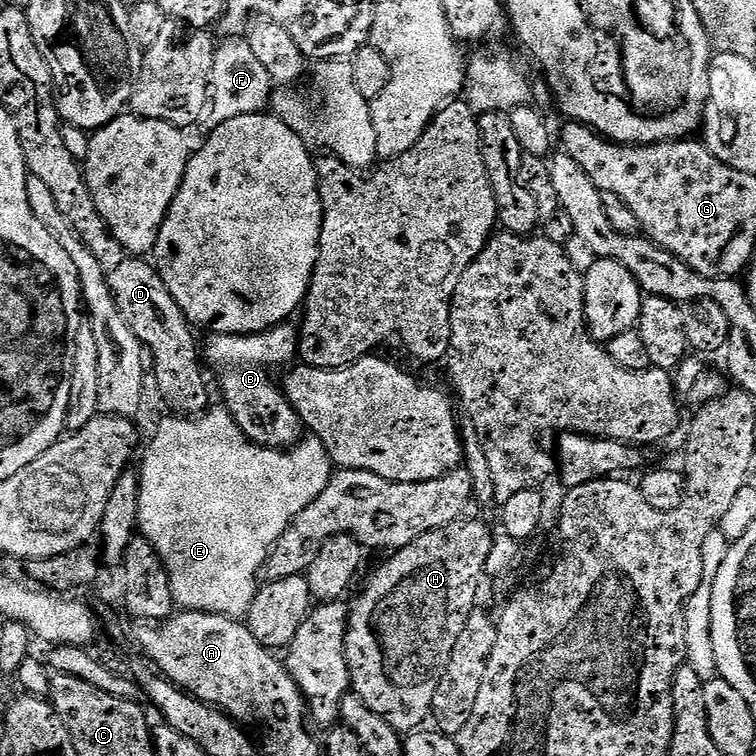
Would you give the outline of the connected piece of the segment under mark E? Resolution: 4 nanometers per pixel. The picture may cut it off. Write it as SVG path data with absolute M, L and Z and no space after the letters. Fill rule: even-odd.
M223 406L209 407L207 412L195 418L185 418L175 414L169 415L167 418L169 420L164 420L157 426L156 433L153 434L152 441L149 442L148 449L144 452L144 465L138 468L140 478L139 535L146 537L160 556L160 561L164 564L170 578L172 597L175 598L181 609L190 612L209 612L215 616L229 616L232 620L240 620L247 617L250 606L254 602L258 591L256 575L261 575L264 563L268 560L268 554L278 542L278 538L290 526L294 517L302 514L302 510L306 510L306 506L310 506L310 502L314 502L314 498L318 498L318 494L322 494L322 490L326 490L326 486L332 481L334 475L332 459L326 446L314 435L301 439L299 444L293 444L287 450L263 448L261 444L253 444L246 438L246 434L242 434L238 422L234 422L234 418Z

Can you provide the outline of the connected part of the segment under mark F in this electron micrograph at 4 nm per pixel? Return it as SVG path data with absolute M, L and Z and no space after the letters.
M232 38L217 49L216 57L212 63L212 74L208 82L208 107L202 117L205 129L211 130L230 122L234 118L243 116L258 116L265 111L264 108L273 99L274 85L268 71L254 50L250 50L247 39Z

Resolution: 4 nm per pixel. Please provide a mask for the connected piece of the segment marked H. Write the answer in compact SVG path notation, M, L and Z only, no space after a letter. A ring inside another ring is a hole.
M458 519L414 538L410 546L398 548L387 557L388 561L368 580L360 592L356 605L348 614L348 629L344 639L344 653L348 674L352 679L351 691L374 714L378 714L394 731L411 734L421 727L423 720L432 715L434 694L446 666L450 666L450 654L462 635L466 618L478 606L480 583L486 580L486 558L490 558L493 529L484 528L485 521Z

